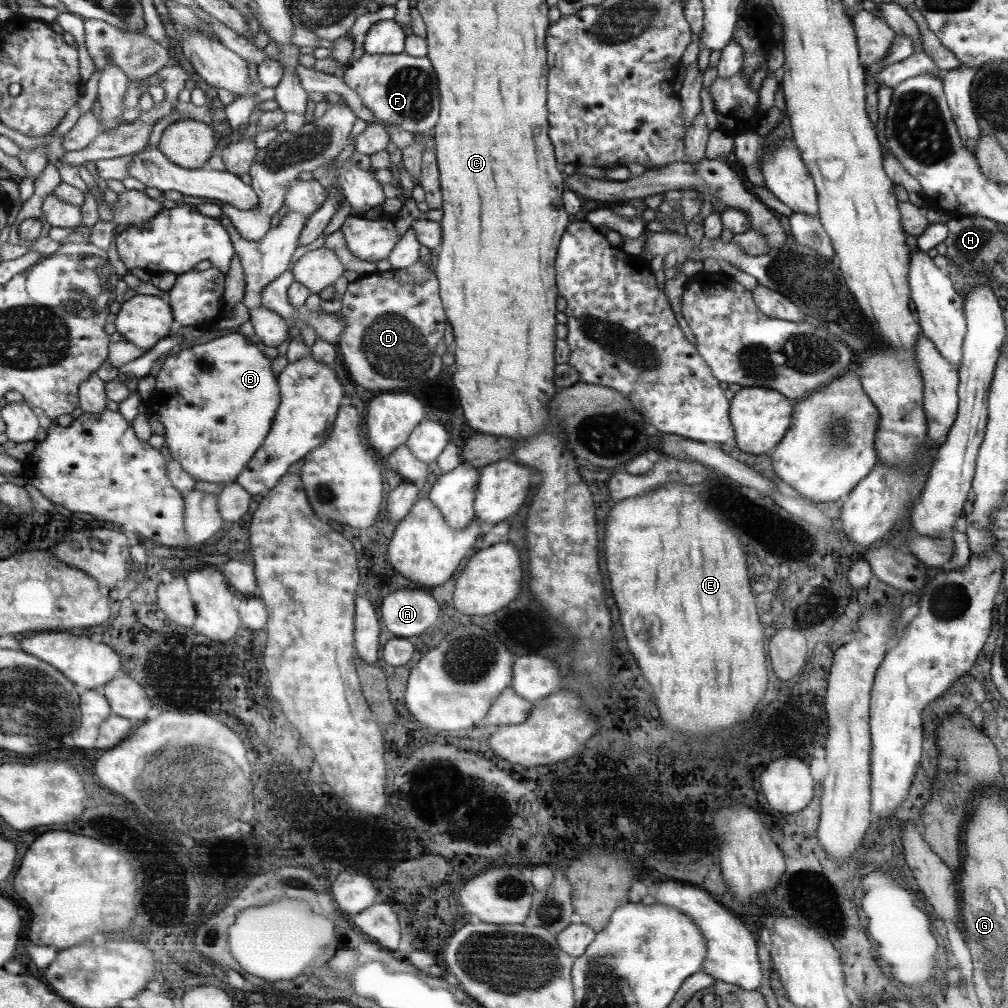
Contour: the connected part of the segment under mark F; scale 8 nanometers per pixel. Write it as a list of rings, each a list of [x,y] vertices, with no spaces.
[[[365,52],[360,58],[354,58],[350,66],[345,67],[342,77],[352,90],[356,90],[364,106],[378,118],[376,123],[368,123],[366,129],[355,138],[354,147],[360,154],[371,155],[385,150],[392,140],[386,126],[396,124],[408,132],[418,133],[421,136],[425,132],[432,131],[437,125],[441,114],[440,79],[437,77],[436,68],[427,56],[416,58],[404,52],[400,54],[368,54]]]

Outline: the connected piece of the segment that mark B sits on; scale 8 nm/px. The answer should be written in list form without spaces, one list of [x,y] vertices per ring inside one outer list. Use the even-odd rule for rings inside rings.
[[[228,331],[206,344],[167,355],[155,380],[156,393],[165,398],[157,415],[165,426],[165,445],[172,458],[196,481],[236,483],[242,469],[269,436],[281,406],[281,386],[273,370],[273,360],[256,346],[256,340]]]

